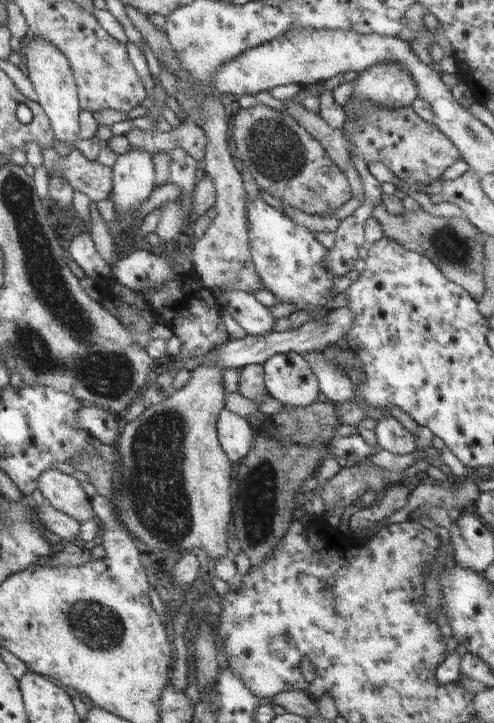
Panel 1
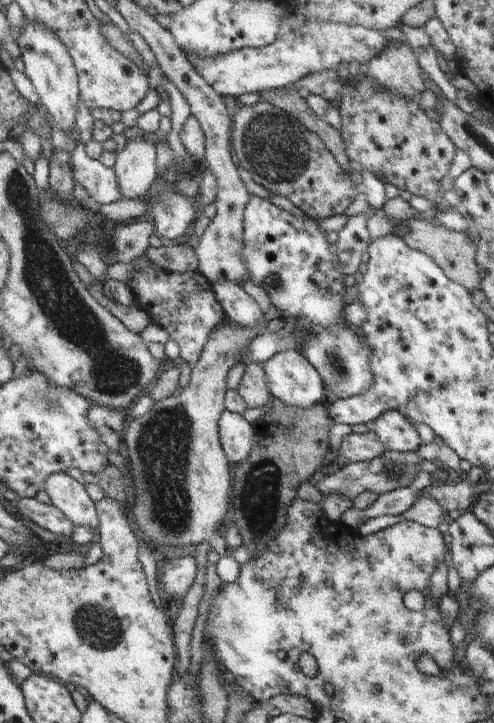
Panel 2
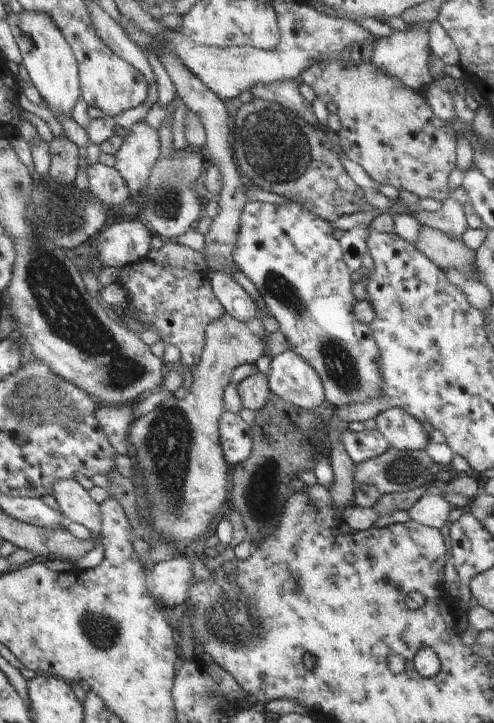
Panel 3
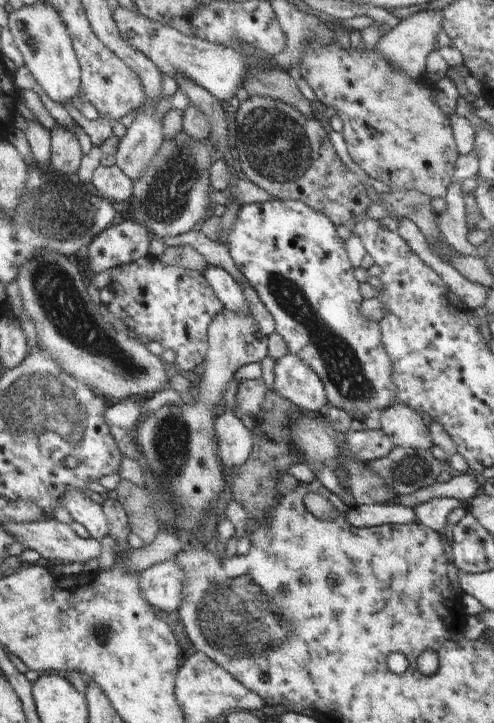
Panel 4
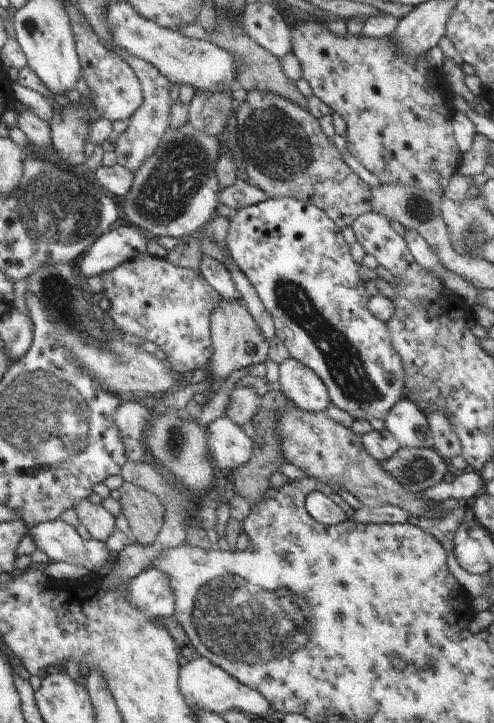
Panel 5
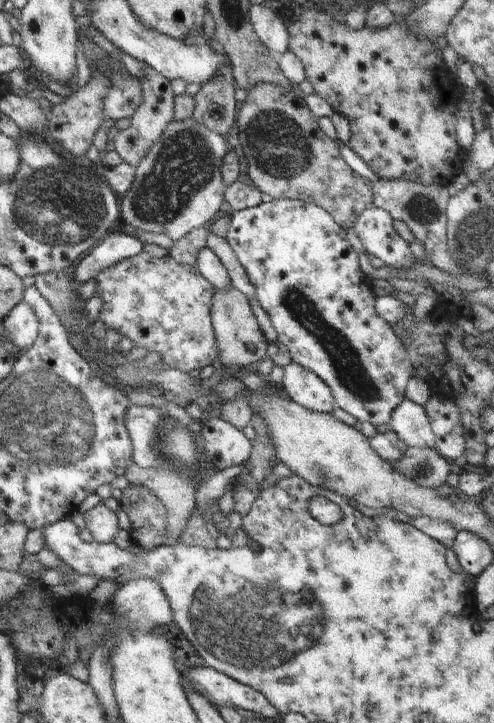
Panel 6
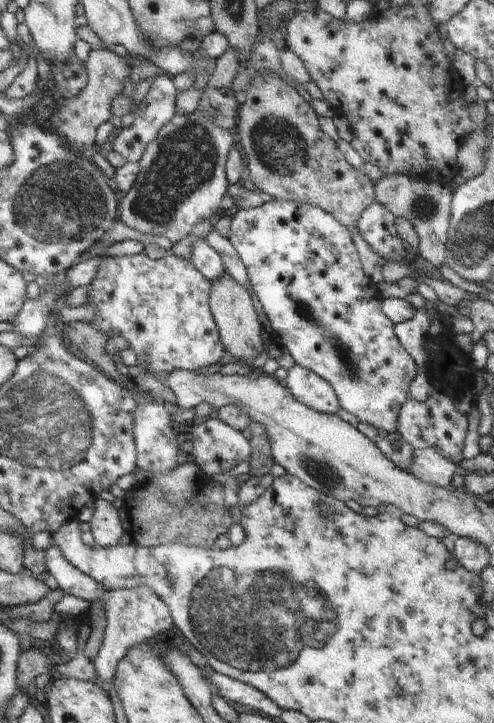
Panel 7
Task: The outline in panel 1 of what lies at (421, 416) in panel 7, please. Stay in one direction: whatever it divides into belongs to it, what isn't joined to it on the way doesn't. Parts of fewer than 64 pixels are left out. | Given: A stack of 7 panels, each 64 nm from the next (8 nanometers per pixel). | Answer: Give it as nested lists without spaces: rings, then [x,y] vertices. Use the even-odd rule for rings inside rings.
[[[385,412],[385,416],[378,421],[374,430],[377,439],[376,445],[380,450],[385,450],[394,455],[410,455],[417,449],[416,437],[410,435],[391,415]]]

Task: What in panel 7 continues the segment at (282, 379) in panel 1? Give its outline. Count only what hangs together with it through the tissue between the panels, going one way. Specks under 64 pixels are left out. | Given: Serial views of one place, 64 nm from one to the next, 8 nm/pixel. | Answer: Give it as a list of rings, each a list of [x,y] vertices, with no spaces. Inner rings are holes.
[[[295,364],[295,366],[292,366],[292,368],[287,371],[288,376],[282,382],[298,402],[302,402],[302,404],[306,404],[308,408],[313,408],[324,414],[336,415],[336,413],[340,411],[342,406],[340,406],[338,396],[336,396],[336,392],[332,390],[331,384],[328,384],[326,380],[318,376],[315,372],[303,366],[298,366],[298,364]]]

